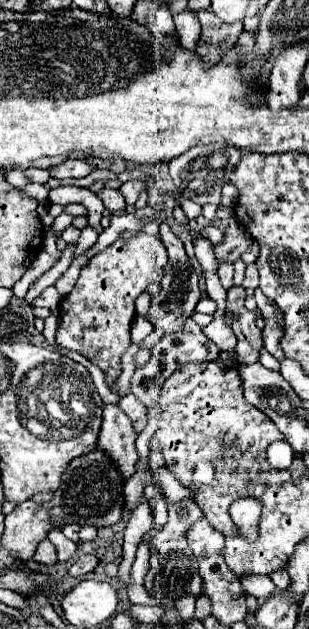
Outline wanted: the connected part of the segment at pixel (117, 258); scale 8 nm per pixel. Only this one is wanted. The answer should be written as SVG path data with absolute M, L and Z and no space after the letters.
M138 231L134 237L118 237L110 247L96 253L82 269L74 289L62 299L60 329L56 333L56 345L76 351L100 367L108 381L118 379L120 355L132 343L128 329L134 321L134 301L146 287L160 281L168 265L166 247L156 235Z

